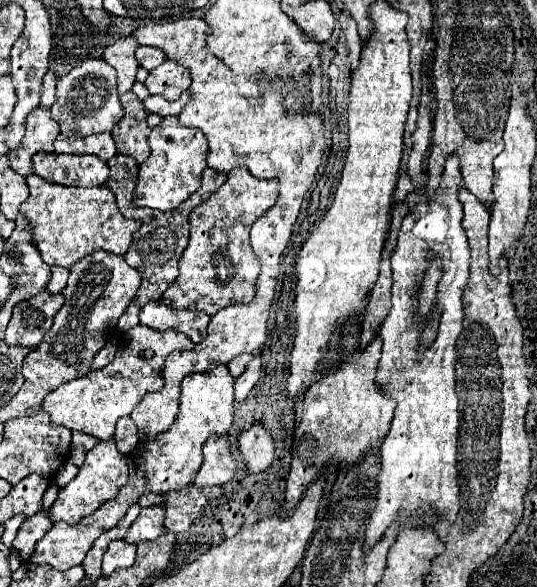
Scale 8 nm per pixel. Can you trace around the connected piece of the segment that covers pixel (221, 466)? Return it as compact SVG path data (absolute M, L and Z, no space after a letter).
M208 438L204 444L204 462L194 476L196 486L226 484L238 470L238 464L230 452L228 438Z

